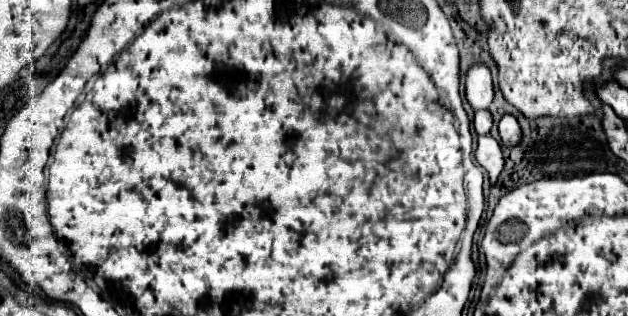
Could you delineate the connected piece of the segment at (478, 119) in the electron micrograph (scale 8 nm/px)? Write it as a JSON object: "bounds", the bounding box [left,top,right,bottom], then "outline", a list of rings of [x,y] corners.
{"bounds":[474,111,492,135],"outline":[[[476,111],[474,115],[474,129],[478,135],[486,135],[492,127],[492,115],[490,111]]]}

